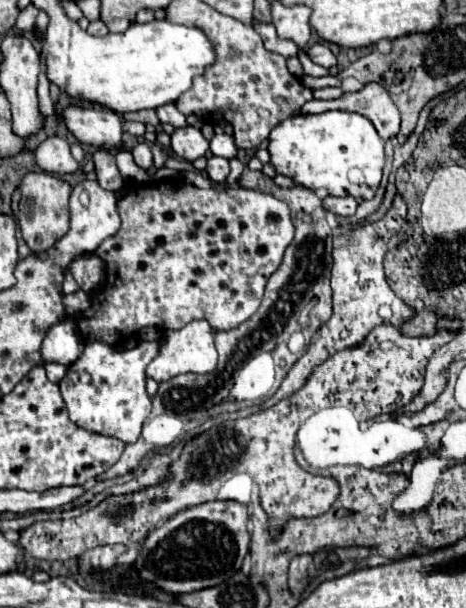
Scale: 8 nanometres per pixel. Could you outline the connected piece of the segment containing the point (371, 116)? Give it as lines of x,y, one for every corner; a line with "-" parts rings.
367,83
361,91
343,93
339,99
331,101
311,99
301,107
301,113
325,113
331,109
365,115
375,125
383,141
389,141
399,133
399,111
391,101
387,89
383,89
379,83

